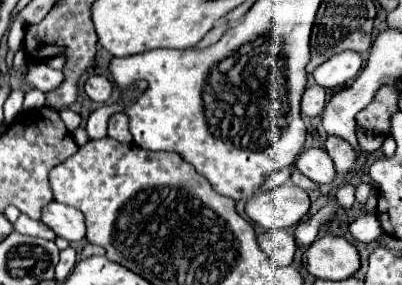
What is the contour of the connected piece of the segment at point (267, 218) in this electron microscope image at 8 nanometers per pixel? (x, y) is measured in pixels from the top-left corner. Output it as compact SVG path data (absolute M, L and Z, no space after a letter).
M290 183L266 193L256 193L244 207L246 215L264 229L286 229L298 225L308 209L308 193Z

